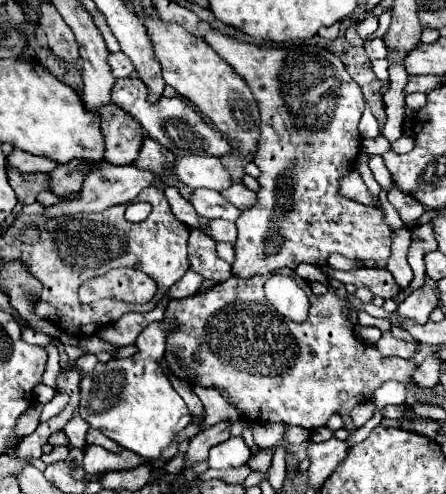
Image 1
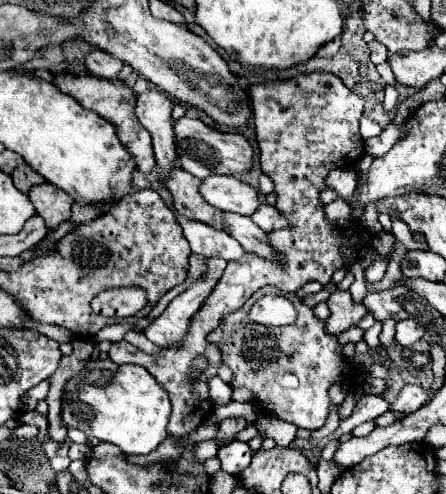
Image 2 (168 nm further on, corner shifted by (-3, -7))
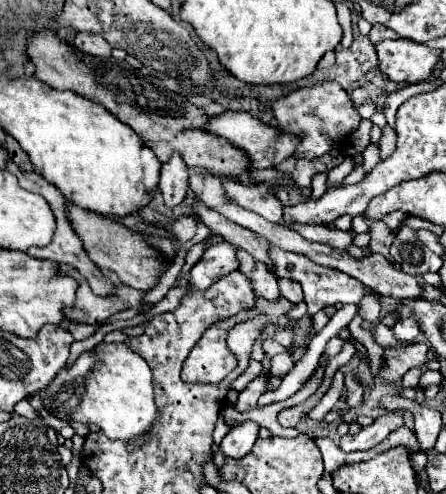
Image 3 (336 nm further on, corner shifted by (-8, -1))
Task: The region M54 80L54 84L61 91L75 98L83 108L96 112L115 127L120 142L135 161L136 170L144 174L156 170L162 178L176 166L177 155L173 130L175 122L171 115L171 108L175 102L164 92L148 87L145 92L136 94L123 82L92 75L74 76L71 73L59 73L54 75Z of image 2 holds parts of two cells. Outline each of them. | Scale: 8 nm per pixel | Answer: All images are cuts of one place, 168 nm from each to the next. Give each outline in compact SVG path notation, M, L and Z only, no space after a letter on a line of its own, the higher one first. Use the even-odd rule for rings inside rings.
M59 73L54 75L54 84L64 93L72 96L87 110L99 114L101 118L110 122L115 127L117 136L123 146L133 157L136 170L148 174L155 170L156 161L152 147L152 139L149 131L139 123L135 115L136 93L120 81L106 80L97 76L74 76L71 73Z
M148 87L145 92L136 94L135 115L149 131L156 161L155 170L161 178L177 164L173 130L175 122L171 115L174 103L172 98L158 89Z

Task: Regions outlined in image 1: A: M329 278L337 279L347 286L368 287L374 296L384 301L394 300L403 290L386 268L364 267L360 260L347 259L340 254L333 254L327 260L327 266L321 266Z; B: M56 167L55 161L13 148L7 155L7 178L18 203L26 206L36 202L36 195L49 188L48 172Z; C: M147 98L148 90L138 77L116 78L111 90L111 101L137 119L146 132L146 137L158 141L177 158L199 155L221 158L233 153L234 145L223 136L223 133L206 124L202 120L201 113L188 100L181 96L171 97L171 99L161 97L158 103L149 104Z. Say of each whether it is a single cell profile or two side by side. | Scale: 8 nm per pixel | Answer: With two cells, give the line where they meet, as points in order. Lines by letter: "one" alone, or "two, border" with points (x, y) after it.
A: two, border (327, 266), (329, 265), (339, 270), (364, 267)
B: two, border (7, 166), (13, 166), (22, 172), (40, 171), (47, 173)
C: one

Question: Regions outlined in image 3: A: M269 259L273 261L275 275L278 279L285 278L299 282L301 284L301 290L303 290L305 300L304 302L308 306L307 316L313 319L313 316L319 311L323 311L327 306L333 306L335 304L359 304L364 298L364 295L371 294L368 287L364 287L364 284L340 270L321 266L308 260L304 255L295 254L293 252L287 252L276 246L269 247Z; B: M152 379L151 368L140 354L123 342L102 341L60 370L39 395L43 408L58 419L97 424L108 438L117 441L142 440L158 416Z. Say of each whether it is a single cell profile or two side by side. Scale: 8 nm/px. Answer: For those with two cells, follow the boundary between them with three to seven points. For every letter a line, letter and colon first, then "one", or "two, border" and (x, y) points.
A: one
B: one

